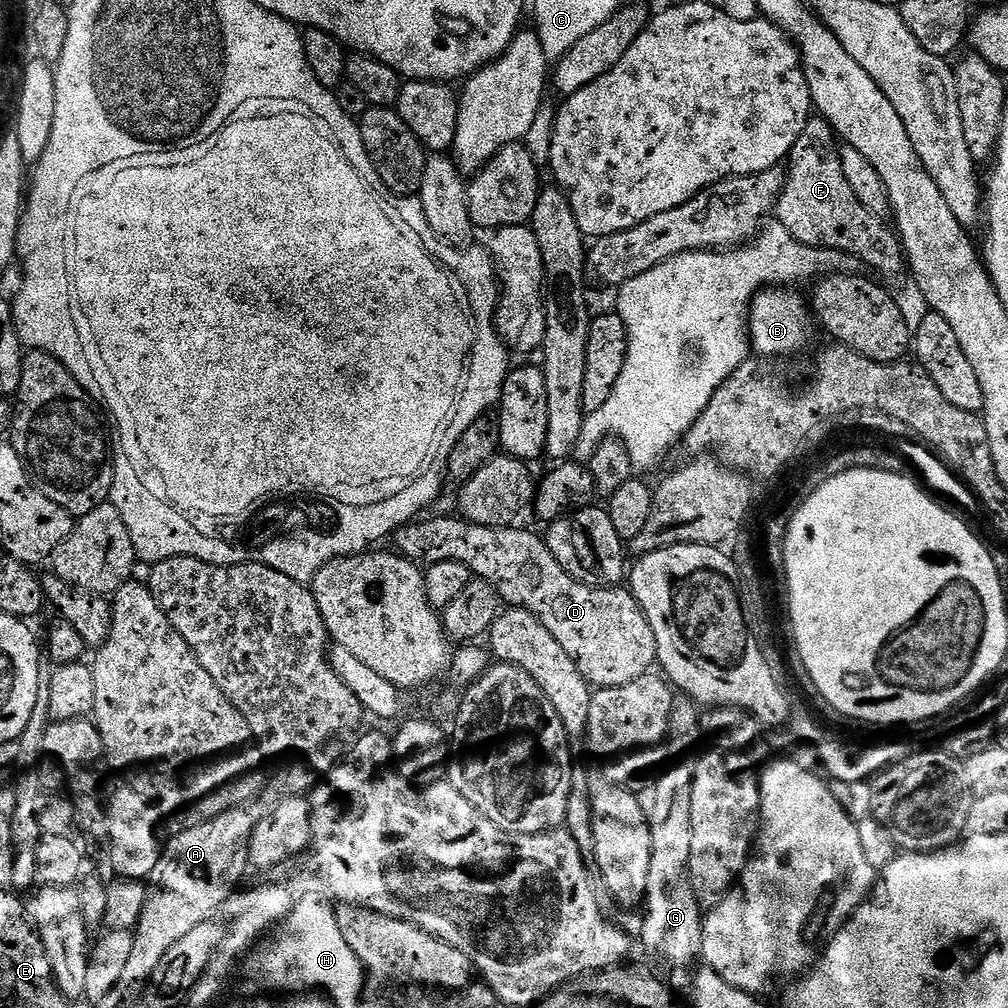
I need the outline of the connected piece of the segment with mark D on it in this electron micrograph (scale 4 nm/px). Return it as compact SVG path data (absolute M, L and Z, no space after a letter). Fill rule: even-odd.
M459 515L432 516L429 520L417 519L403 524L394 533L395 551L413 562L425 565L457 560L465 564L473 577L488 580L495 586L501 601L508 606L519 606L532 611L542 624L554 634L559 645L570 654L588 682L597 689L622 686L634 682L634 678L649 675L657 663L654 630L640 608L640 603L633 598L631 591L624 586L595 588L593 584L584 584L576 580L562 567L549 550L547 543L521 526L491 528L481 524L469 524Z

